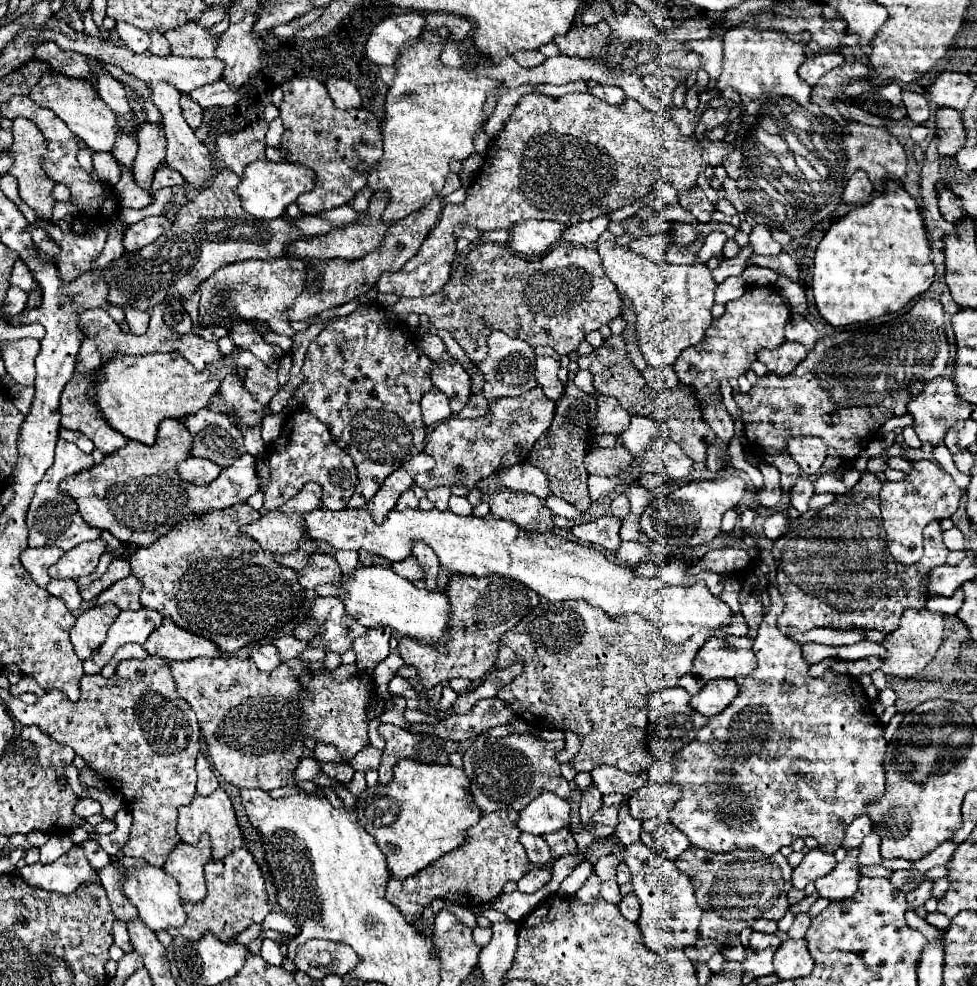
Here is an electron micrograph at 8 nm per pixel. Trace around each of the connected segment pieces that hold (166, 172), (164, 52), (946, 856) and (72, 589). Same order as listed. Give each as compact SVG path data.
M161 163L155 172L152 185L151 185L151 196L156 193L161 187L177 187L177 185L183 185L183 177L171 169L167 163Z
M151 31L149 37L151 37L151 45L149 45L147 51L149 51L151 55L159 55L159 57L167 57L167 55L171 55L171 51L169 51L169 41L165 39L163 33L159 33L159 31Z
M949 839L949 841L945 841L941 847L933 849L933 851L931 851L927 857L914 862L914 869L922 873L927 873L929 869L933 869L933 867L939 867L939 865L947 867L947 863L951 861L951 857L953 857L955 849L957 849L957 843Z
M51 579L45 589L47 589L51 595L61 597L71 611L79 609L79 605L81 605L81 601L83 601L81 595L79 595L79 587L77 587L75 581L55 581L55 579Z

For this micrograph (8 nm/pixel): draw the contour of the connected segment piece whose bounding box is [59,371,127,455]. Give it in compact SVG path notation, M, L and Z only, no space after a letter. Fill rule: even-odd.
M93 371L85 379L73 377L69 385L65 385L65 391L61 393L61 427L79 431L87 435L93 443L95 449L99 449L103 455L109 451L117 451L125 445L125 437L113 431L101 413L97 411L95 403L87 399L87 389L93 381Z

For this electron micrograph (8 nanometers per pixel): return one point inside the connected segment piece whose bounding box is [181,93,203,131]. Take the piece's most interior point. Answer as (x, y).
(193, 113)

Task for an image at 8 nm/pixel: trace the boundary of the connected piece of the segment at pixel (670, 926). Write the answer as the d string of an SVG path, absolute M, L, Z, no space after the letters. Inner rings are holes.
M605 837L603 841L607 841L609 853L615 855L621 863L625 863L631 871L633 893L637 895L639 905L641 905L641 917L637 925L641 929L641 939L645 947L649 947L657 955L663 955L667 951L693 949L695 939L699 937L697 929L701 923L703 909L697 903L695 887L691 879L685 873L681 873L673 861L661 859L657 853L647 849L643 843L625 847L615 837ZM641 897L645 897L643 903L641 903Z

